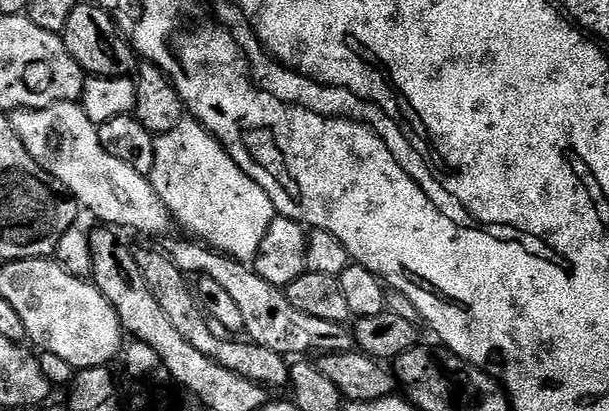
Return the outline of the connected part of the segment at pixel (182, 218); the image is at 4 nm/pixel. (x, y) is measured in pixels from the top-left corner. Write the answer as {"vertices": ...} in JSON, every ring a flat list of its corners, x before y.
{"vertices":[[186,117,175,125,167,133,156,136,155,165,151,182,155,193,163,201,165,208,169,210,172,222,190,231,190,236,196,237,200,242,210,246,215,251,222,251,246,265,252,264,253,259,259,253,259,245,263,245,263,237,275,217,273,202,266,193,225,151,224,145,219,142,216,135,212,135,208,129,197,119]]}

